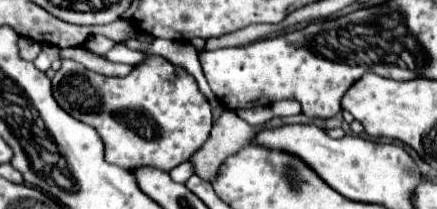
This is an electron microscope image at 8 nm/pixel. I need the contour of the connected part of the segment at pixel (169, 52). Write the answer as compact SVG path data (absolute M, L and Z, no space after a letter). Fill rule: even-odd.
M129 39L126 44L133 50L146 51L146 53L151 55L162 56L171 63L185 68L187 72L194 76L200 91L208 99L213 121L221 116L224 107L211 91L199 62L198 51L190 42L154 39L154 42L142 43L136 39Z

